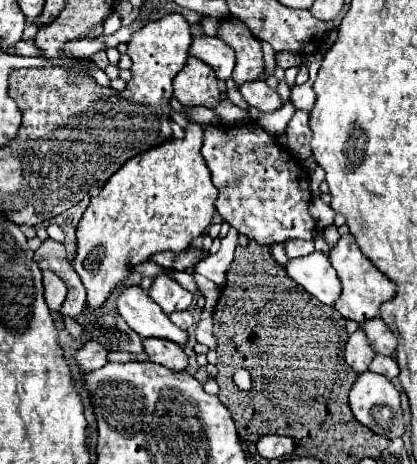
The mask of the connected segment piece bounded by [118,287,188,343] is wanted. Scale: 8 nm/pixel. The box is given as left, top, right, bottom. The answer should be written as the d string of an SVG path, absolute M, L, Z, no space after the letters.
M128 287L118 297L118 311L142 339L158 337L172 343L176 339L188 339L188 331L172 325L168 315L140 287Z

